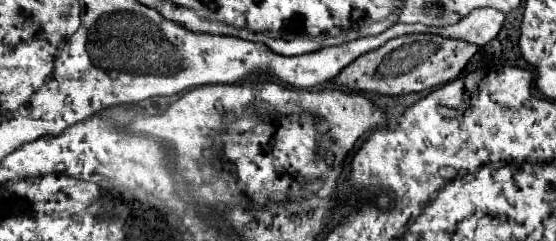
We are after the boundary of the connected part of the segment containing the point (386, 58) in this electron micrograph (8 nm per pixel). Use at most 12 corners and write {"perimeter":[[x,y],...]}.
{"perimeter":[[431,34],[389,40],[335,84],[399,96],[455,80],[477,46]]}

